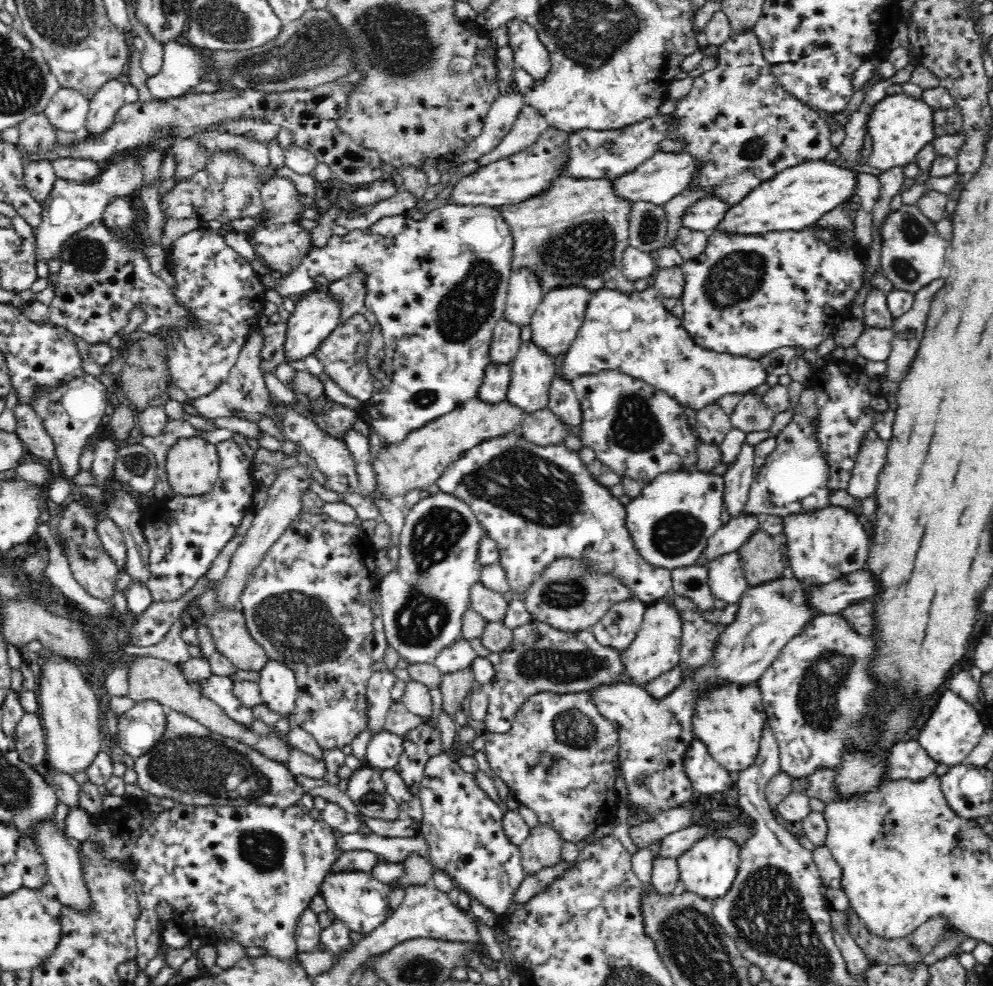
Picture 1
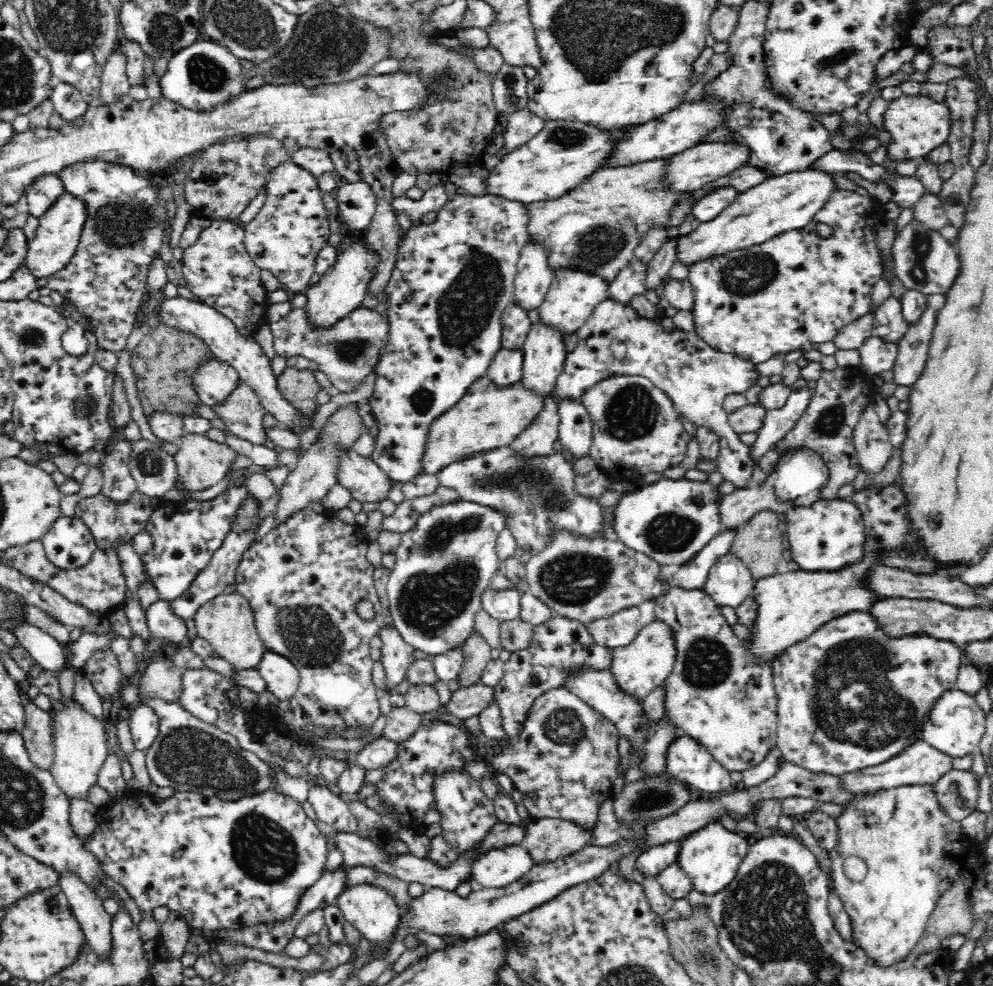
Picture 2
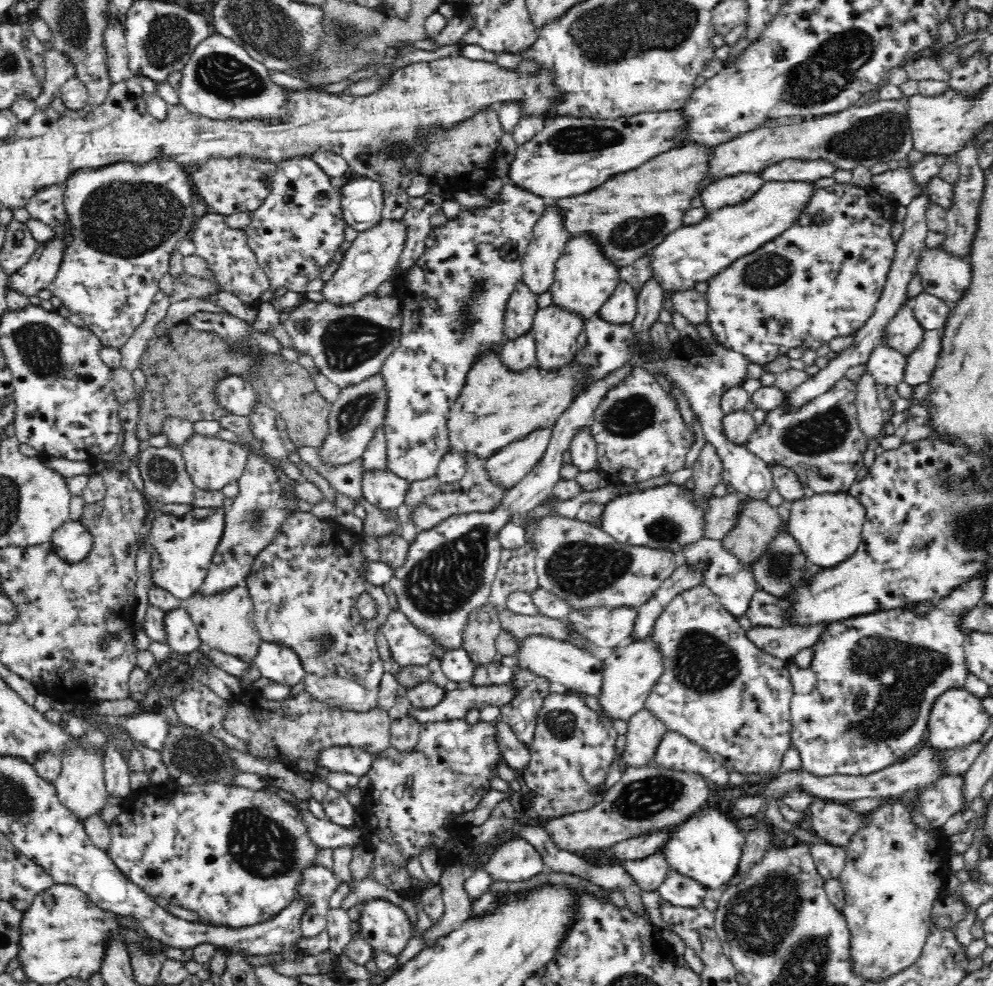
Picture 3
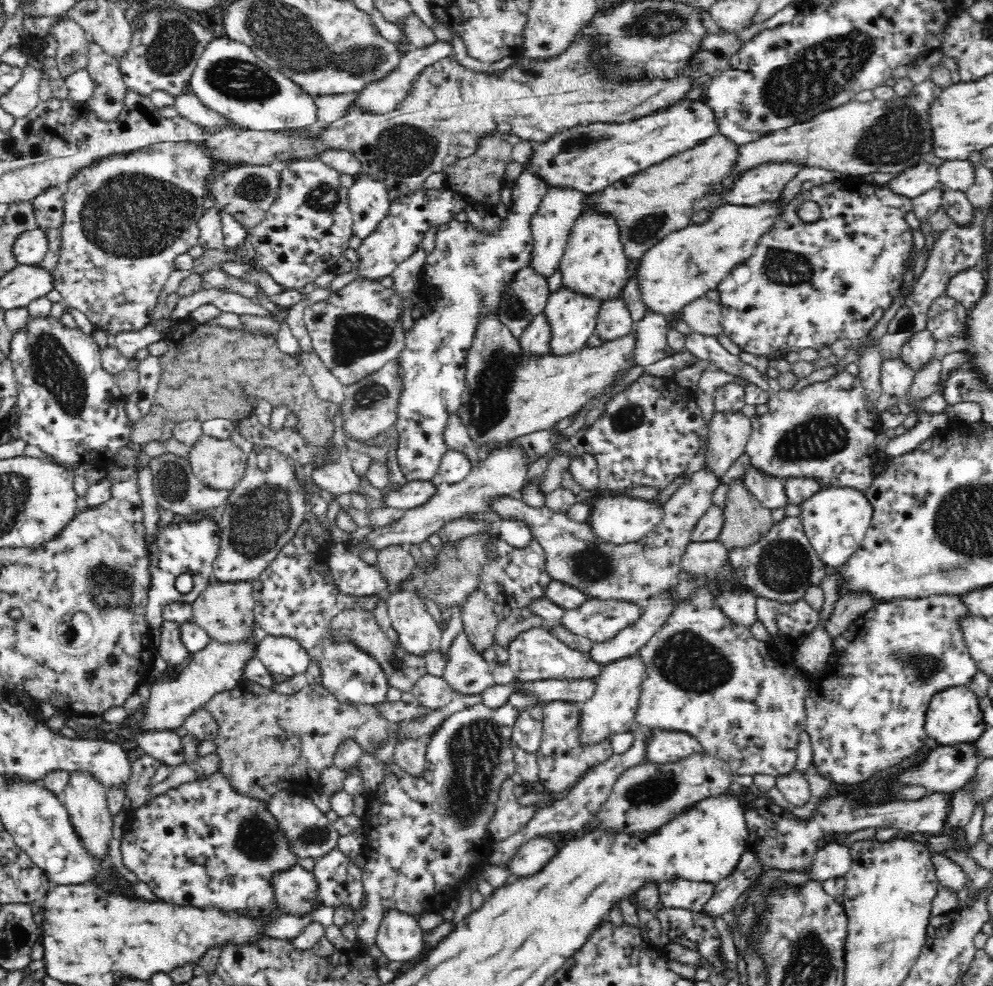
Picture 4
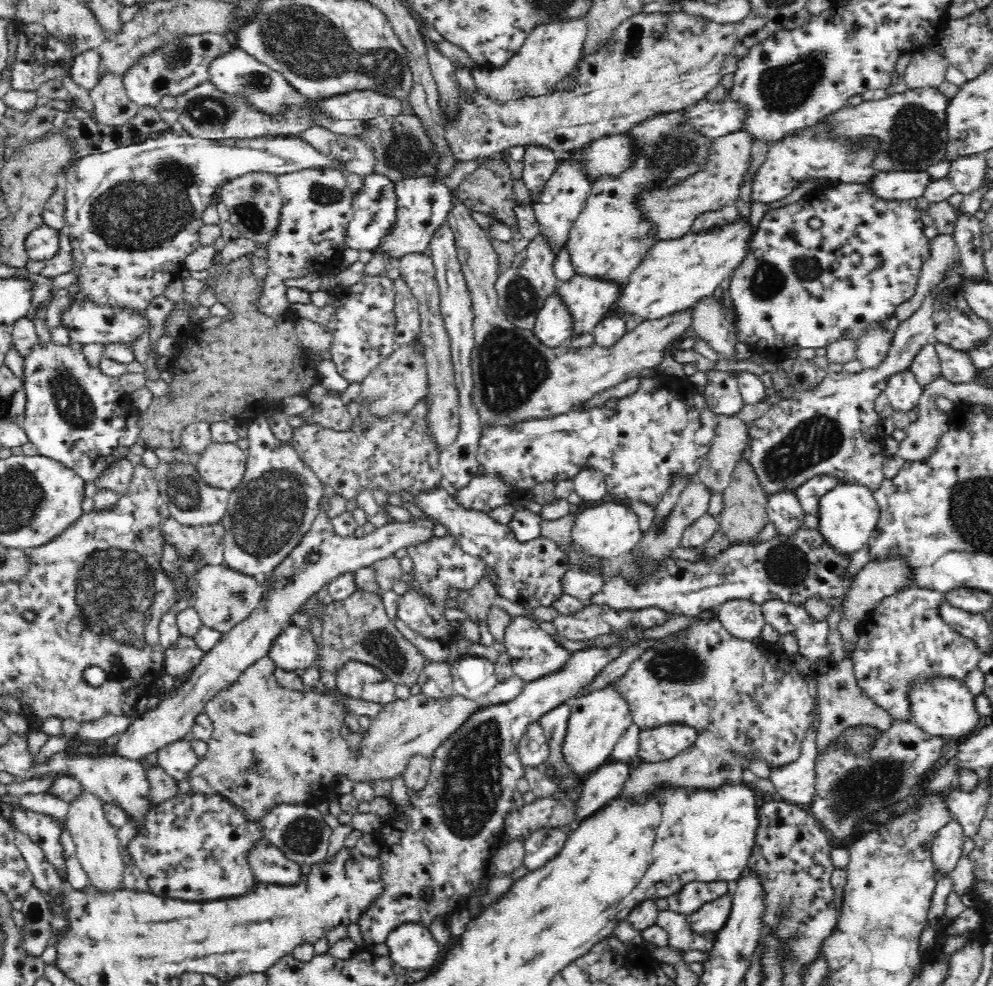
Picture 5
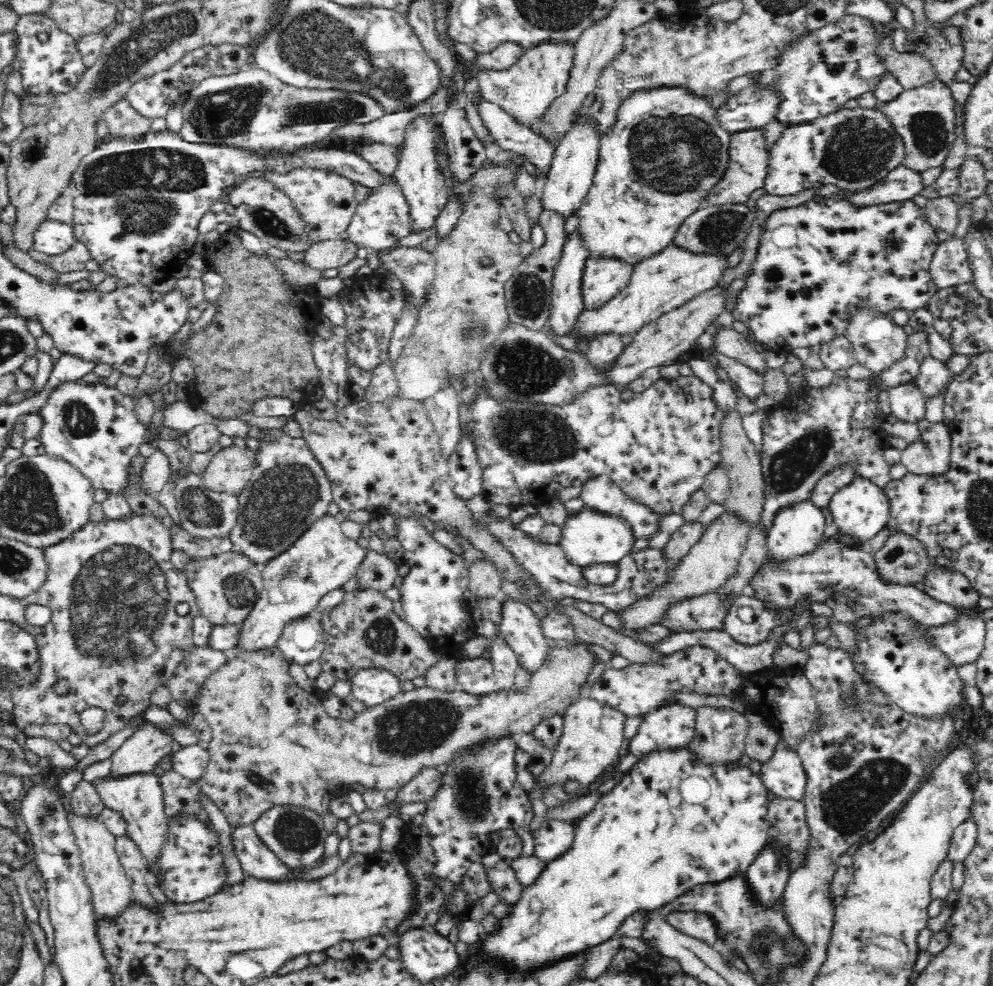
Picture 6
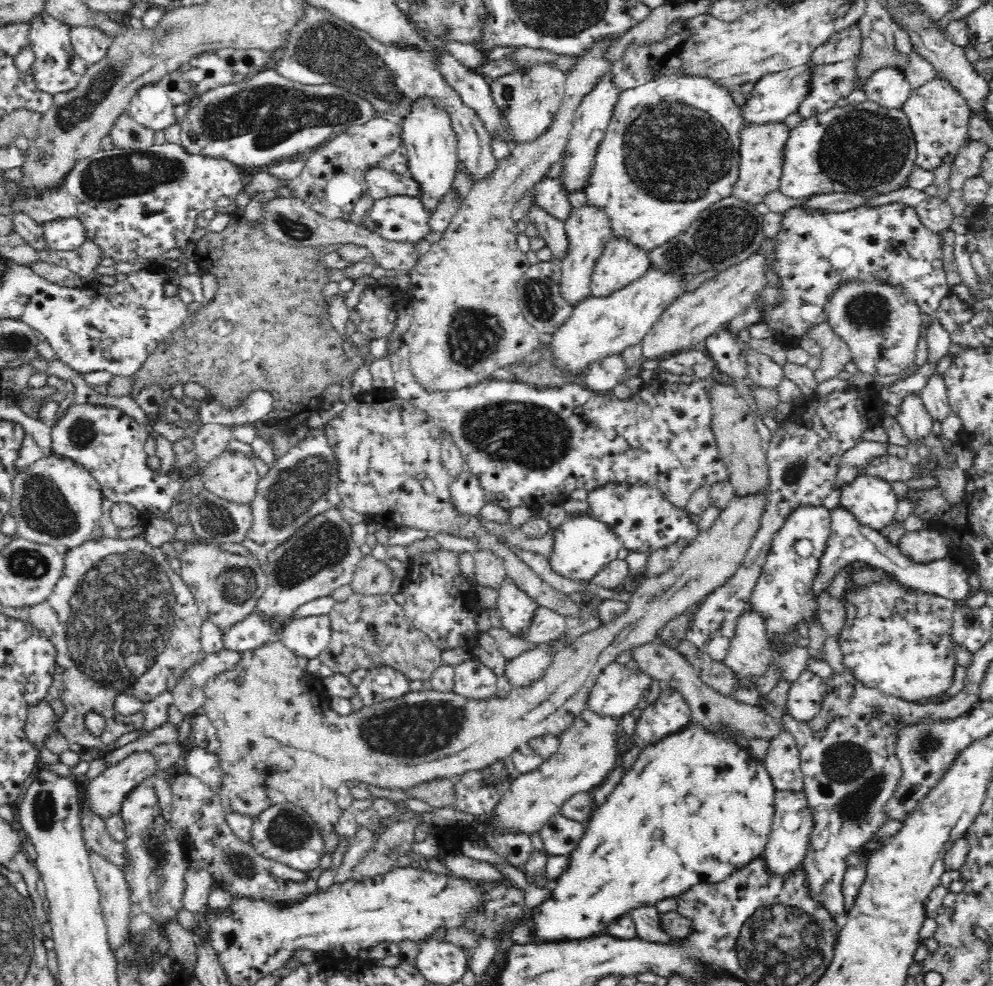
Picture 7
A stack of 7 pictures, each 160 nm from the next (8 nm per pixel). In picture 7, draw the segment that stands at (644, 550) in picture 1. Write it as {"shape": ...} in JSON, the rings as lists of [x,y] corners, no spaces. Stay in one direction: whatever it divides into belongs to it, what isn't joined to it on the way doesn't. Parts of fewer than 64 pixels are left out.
{"shape":[[[588,513],[569,516],[553,531],[553,547],[548,557],[556,574],[576,582],[590,582],[614,559],[618,559],[621,549],[619,538],[610,530],[607,523],[600,522]]]}

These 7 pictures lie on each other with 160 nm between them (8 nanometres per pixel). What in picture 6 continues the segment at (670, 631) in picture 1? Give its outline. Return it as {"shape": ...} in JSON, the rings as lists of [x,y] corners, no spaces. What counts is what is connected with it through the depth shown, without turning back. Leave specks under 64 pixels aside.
{"shape":[[[588,696],[575,701],[563,716],[563,731],[553,749],[550,764],[540,774],[533,775],[534,786],[527,792],[531,801],[543,800],[546,792],[557,786],[564,788],[568,782],[576,782],[582,792],[587,791],[612,764],[623,755],[627,741],[623,733],[626,716],[609,706],[596,702]]]}

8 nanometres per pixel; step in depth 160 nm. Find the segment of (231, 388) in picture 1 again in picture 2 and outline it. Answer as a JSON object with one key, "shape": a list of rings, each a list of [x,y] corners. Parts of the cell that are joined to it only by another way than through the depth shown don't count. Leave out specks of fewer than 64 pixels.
{"shape":[[[242,382],[222,405],[212,408],[222,417],[221,425],[231,430],[234,436],[258,446],[268,442],[268,431],[264,428],[266,408],[246,383]]]}

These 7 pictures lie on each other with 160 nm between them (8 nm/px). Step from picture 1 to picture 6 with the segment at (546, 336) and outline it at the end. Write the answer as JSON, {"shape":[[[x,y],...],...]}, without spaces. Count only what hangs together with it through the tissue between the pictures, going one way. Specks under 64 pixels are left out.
{"shape":[[[666,85],[646,87],[645,89],[631,92],[630,96],[625,101],[622,101],[622,104],[618,107],[614,124],[609,129],[605,135],[601,136],[599,161],[596,165],[593,183],[588,194],[582,199],[582,204],[577,212],[579,220],[578,230],[584,235],[586,247],[590,249],[590,256],[614,256],[636,264],[650,256],[654,256],[654,254],[658,254],[658,252],[662,252],[665,247],[671,246],[673,238],[678,234],[680,226],[682,226],[682,222],[690,214],[700,210],[702,204],[708,202],[713,190],[718,182],[724,178],[724,174],[728,170],[730,142],[733,134],[722,126],[720,119],[718,119],[717,109],[712,107],[709,97],[696,94],[688,87],[676,85],[673,87]]]}

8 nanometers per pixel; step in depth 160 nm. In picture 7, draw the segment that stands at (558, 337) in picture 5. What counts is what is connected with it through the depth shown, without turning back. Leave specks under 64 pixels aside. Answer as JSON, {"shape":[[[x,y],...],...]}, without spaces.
{"shape":[[[587,202],[580,208],[571,207],[570,214],[565,220],[565,229],[566,235],[568,235],[568,252],[566,252],[564,260],[557,264],[562,269],[560,291],[568,303],[576,306],[584,297],[591,296],[589,290],[591,276],[596,261],[604,252],[606,244],[614,237],[614,227],[610,223],[610,215],[606,213],[606,210]]]}

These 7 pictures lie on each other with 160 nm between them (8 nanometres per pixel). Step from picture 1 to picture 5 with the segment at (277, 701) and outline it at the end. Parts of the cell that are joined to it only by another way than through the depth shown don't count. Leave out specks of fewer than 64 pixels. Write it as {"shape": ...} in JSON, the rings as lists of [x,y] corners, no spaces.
{"shape":[[[290,625],[279,635],[269,650],[278,669],[294,671],[313,667],[317,657],[316,638],[309,626]]]}

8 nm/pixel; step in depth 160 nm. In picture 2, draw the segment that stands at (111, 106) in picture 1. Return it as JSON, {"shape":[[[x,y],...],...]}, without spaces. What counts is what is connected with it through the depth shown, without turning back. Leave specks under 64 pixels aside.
{"shape":[[[120,44],[108,55],[101,74],[100,101],[110,102],[119,99],[130,90],[126,66],[128,57]]]}

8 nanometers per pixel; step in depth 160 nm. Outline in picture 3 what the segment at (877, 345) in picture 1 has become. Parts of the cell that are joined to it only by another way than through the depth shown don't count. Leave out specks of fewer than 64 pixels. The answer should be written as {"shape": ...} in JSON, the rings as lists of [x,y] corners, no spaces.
{"shape":[[[888,346],[876,348],[866,364],[866,372],[882,386],[898,386],[904,381],[907,358]]]}

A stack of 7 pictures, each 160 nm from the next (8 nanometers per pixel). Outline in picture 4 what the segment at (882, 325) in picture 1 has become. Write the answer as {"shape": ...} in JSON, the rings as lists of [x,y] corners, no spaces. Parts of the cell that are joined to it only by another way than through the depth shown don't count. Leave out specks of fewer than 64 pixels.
{"shape":[[[927,329],[916,334],[911,342],[902,348],[902,361],[915,373],[923,370],[935,358],[936,340]]]}

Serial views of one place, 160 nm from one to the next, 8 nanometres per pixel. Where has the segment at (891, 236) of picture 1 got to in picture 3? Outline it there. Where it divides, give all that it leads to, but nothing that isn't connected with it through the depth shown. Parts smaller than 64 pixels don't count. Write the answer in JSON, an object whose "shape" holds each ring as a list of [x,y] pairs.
{"shape":[[[941,245],[924,248],[916,270],[925,288],[923,292],[954,304],[972,284],[972,265],[961,258],[950,256],[941,249]]]}

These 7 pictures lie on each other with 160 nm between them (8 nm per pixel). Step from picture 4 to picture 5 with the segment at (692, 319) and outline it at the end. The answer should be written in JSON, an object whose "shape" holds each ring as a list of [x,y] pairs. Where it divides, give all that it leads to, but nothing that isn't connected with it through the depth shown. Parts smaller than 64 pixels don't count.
{"shape":[[[709,296],[702,298],[694,306],[693,335],[698,335],[706,341],[719,358],[732,358],[738,354],[737,329],[730,323],[721,309],[718,298]]]}

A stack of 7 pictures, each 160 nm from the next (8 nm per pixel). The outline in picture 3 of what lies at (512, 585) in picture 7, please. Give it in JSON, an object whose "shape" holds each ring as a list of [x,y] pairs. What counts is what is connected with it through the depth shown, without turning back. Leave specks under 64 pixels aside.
{"shape":[[[533,634],[525,636],[519,642],[516,667],[535,674],[536,677],[546,678],[549,682],[558,682],[566,689],[574,689],[582,693],[599,696],[602,686],[602,661],[591,652],[576,643],[558,640],[544,635]]]}

